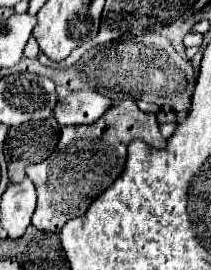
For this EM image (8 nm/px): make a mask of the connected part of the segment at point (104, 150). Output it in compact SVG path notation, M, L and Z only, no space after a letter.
M123 100L115 106L111 106L97 122L93 124L85 124L85 126L61 126L61 136L59 142L53 150L53 154L49 158L45 158L43 162L33 162L25 166L27 176L33 180L35 188L37 188L37 210L33 214L33 226L37 226L39 230L45 232L53 232L59 234L63 230L63 226L77 216L83 216L87 212L87 208L91 206L91 202L101 196L123 172L125 168L125 160L127 160L127 144L131 140L143 140L145 144L163 150L167 146L167 140L161 136L159 132L159 124L155 120L155 114L147 114L141 112L135 104L135 100Z

